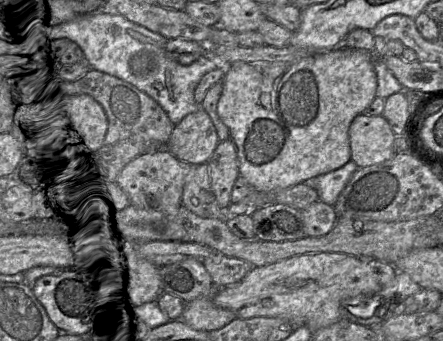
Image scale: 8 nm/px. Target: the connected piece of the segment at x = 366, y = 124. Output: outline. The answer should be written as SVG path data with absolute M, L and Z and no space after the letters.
M358 115L349 127L351 160L363 168L393 158L395 137L384 116Z

